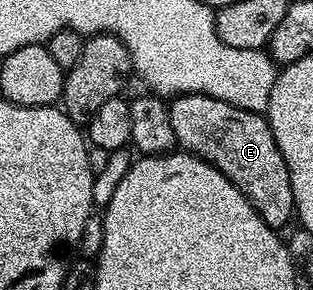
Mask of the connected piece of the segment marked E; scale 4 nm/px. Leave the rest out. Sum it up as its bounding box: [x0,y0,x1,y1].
[169,95,296,229]

